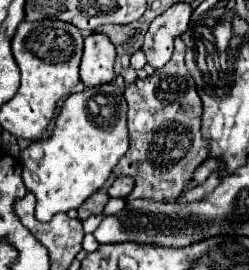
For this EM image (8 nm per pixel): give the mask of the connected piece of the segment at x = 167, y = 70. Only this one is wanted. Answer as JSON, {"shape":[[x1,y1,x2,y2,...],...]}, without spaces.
{"shape":[[182,39,174,41,174,55,172,59,162,67,156,69,154,75,146,79,138,79,136,83,128,85,124,97,128,101,128,131,130,131,130,149,118,161,114,167,116,175,130,175,136,179,134,191,130,193,130,199,136,197,154,197,154,199,166,199,178,195,184,185,190,179,190,173,206,161,210,153,206,153,206,139,202,137,202,101,198,97,198,89,194,85,194,79,190,77,190,71,184,65,184,43]]}

